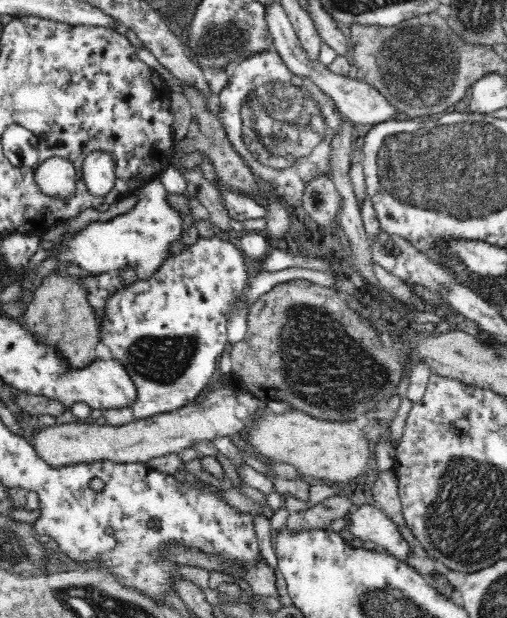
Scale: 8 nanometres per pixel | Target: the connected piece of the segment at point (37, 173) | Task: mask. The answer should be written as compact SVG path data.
M53 157L34 167L33 181L39 193L49 199L71 199L76 194L78 182L75 167L61 157Z

